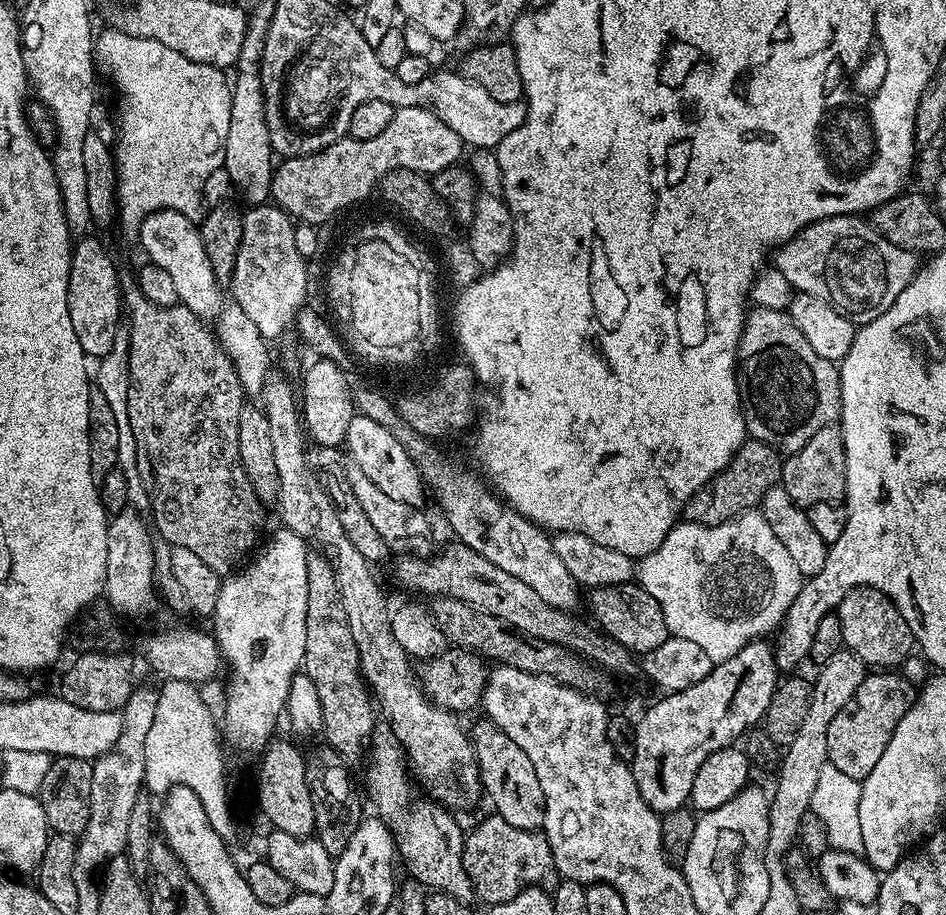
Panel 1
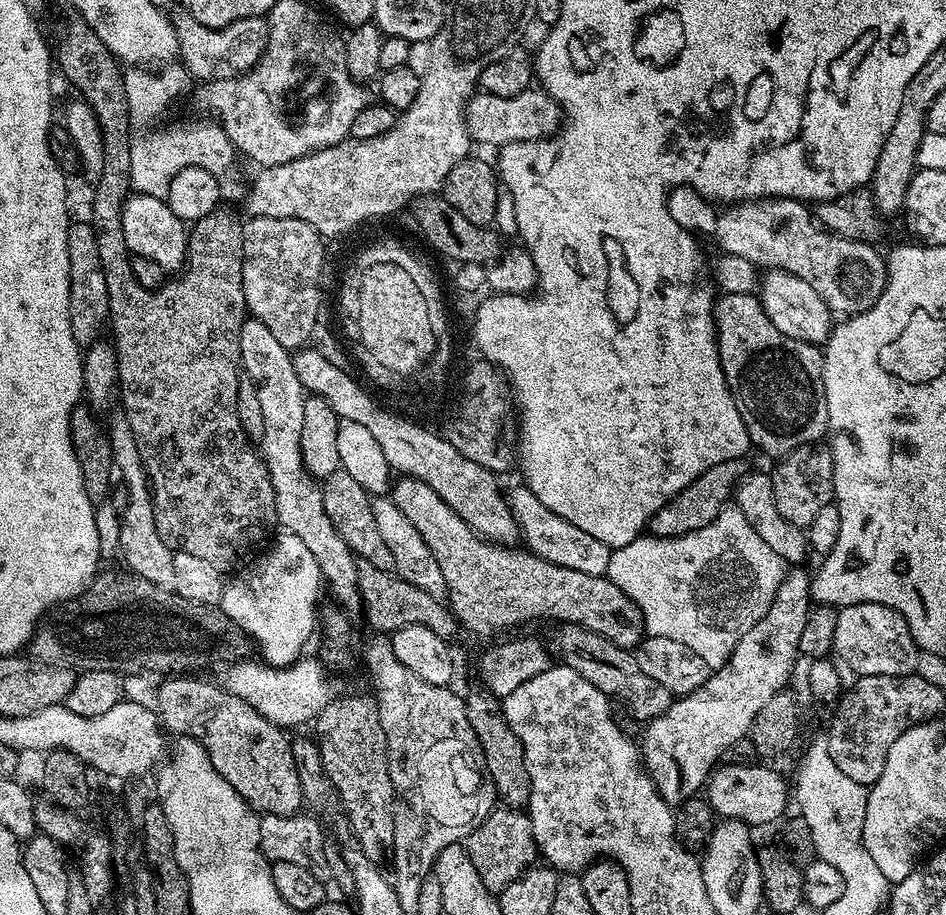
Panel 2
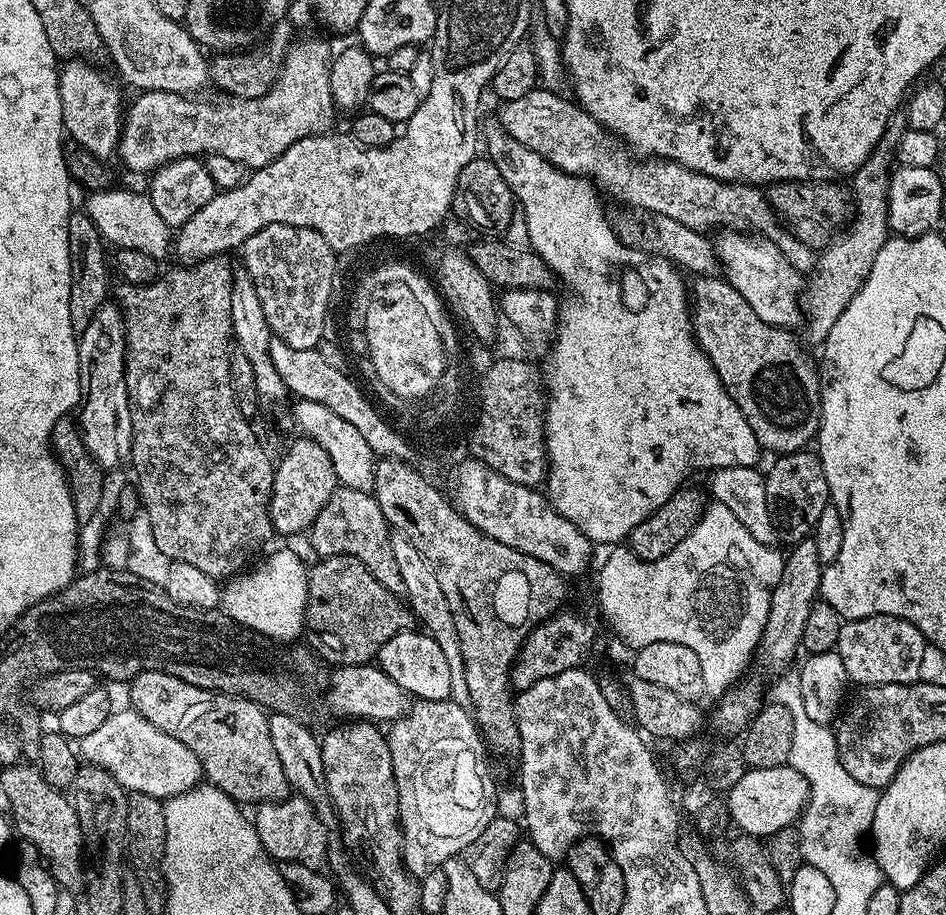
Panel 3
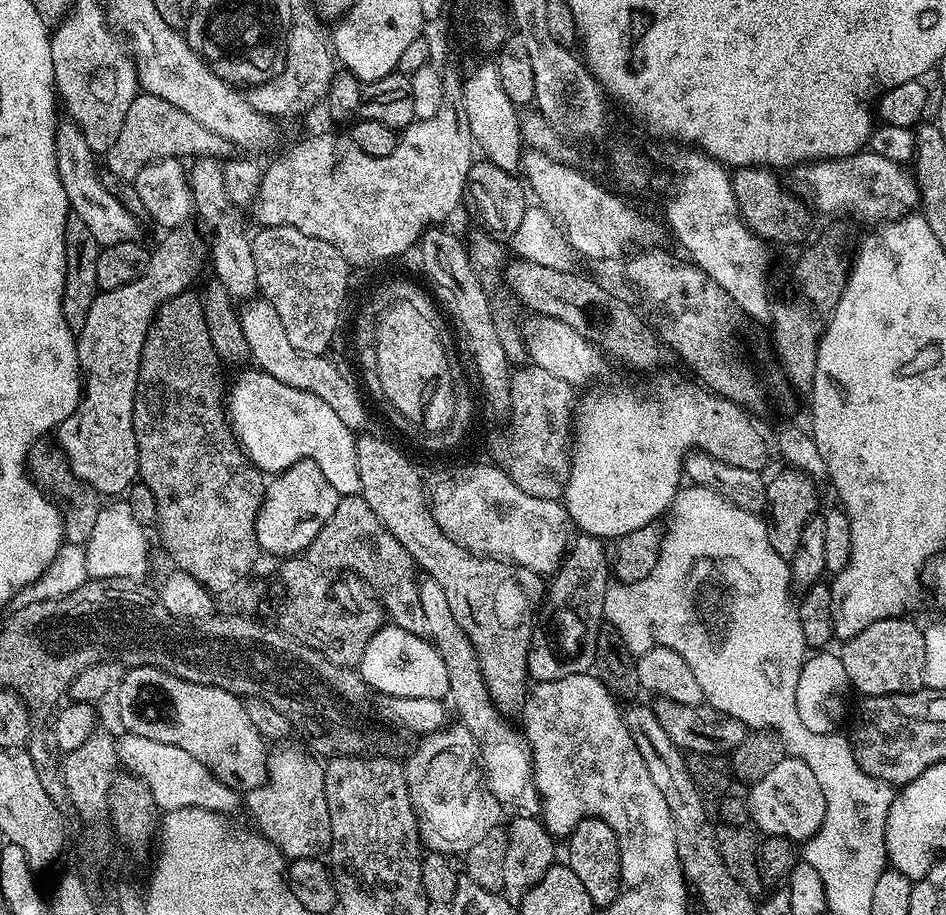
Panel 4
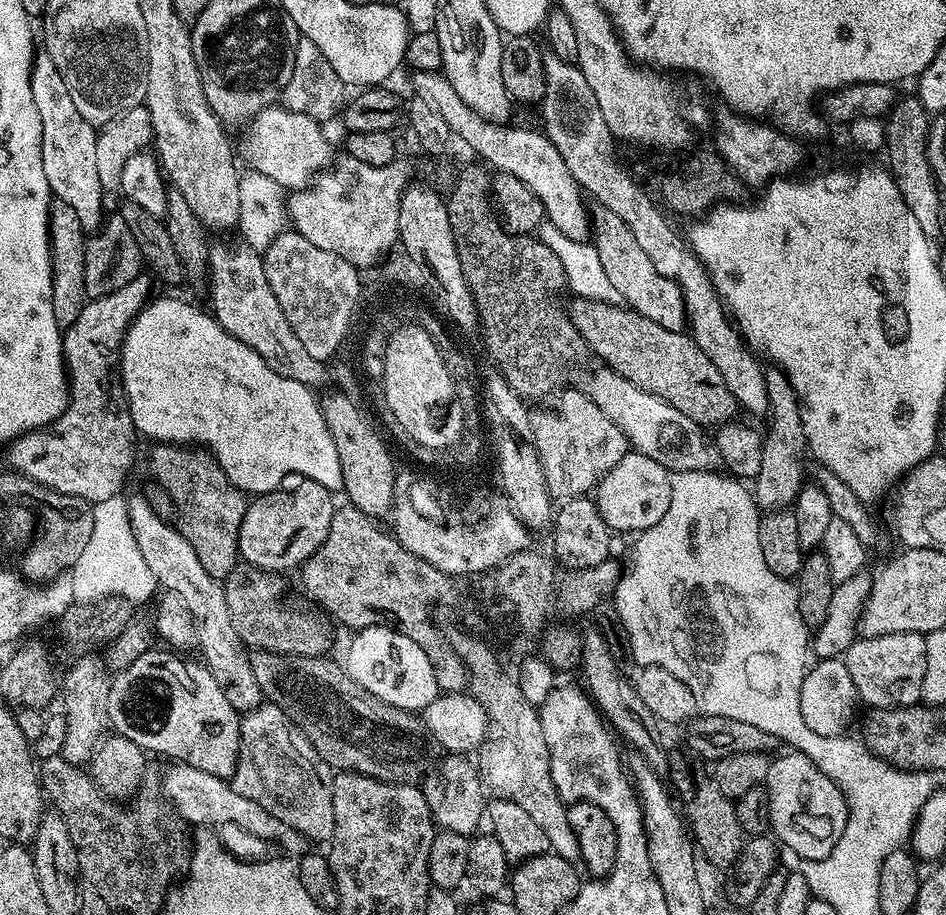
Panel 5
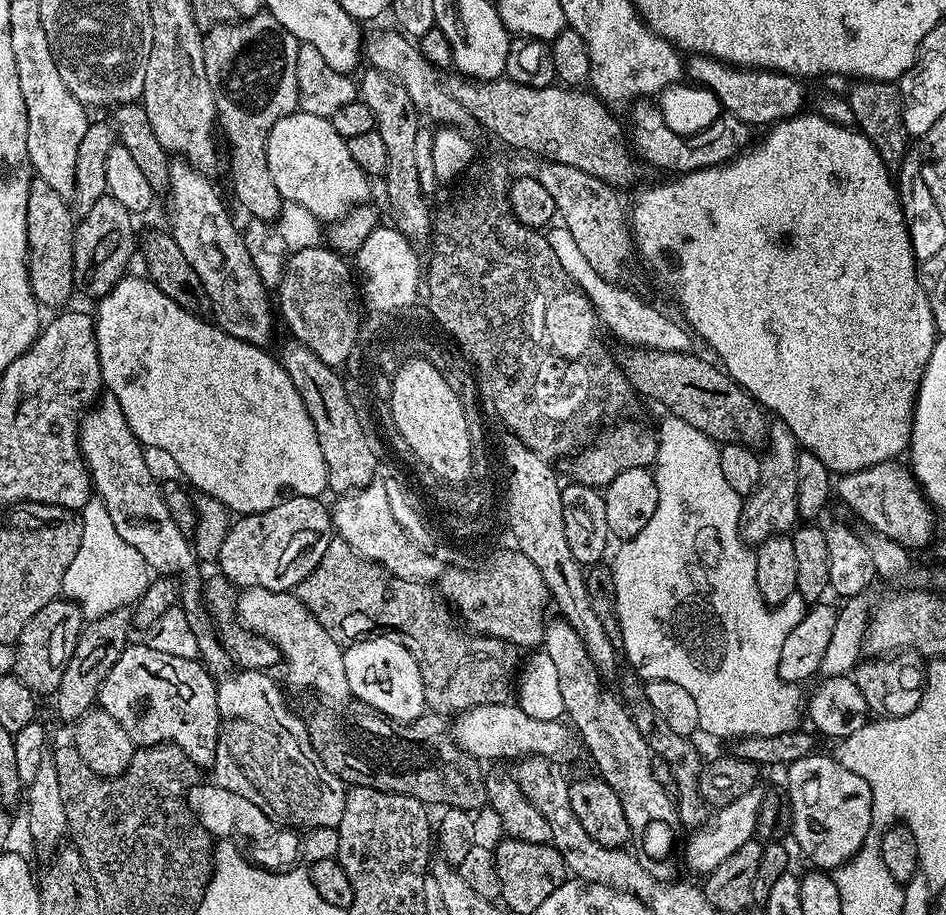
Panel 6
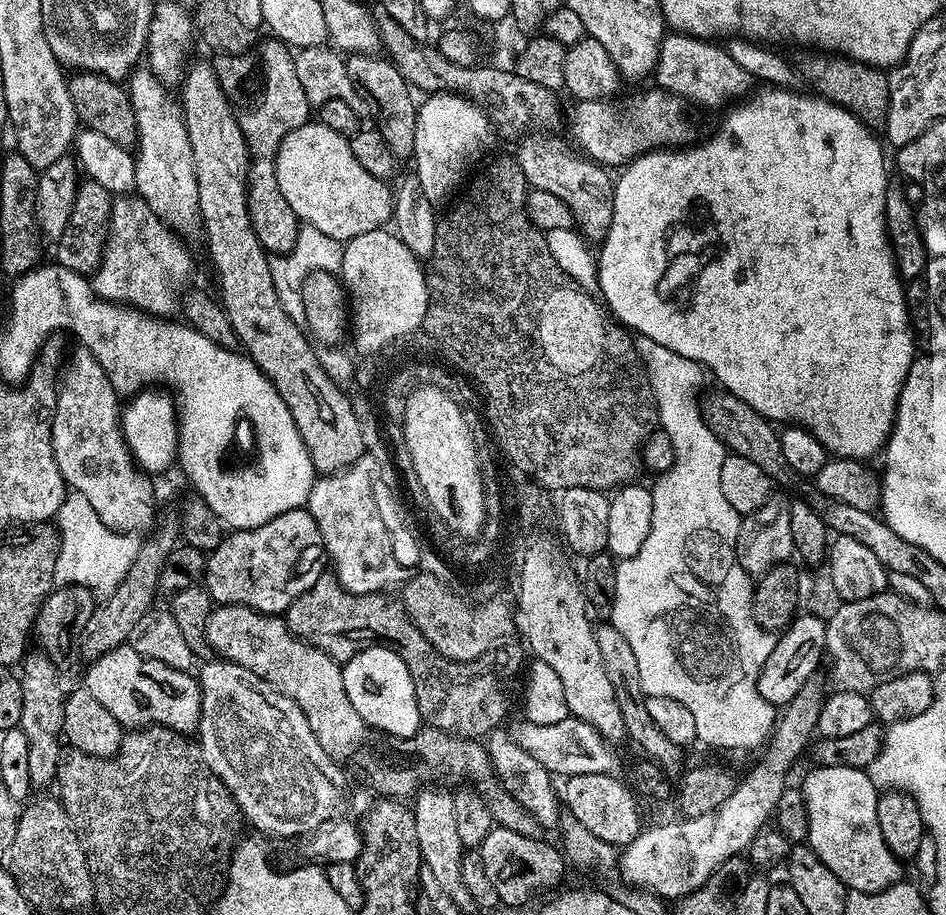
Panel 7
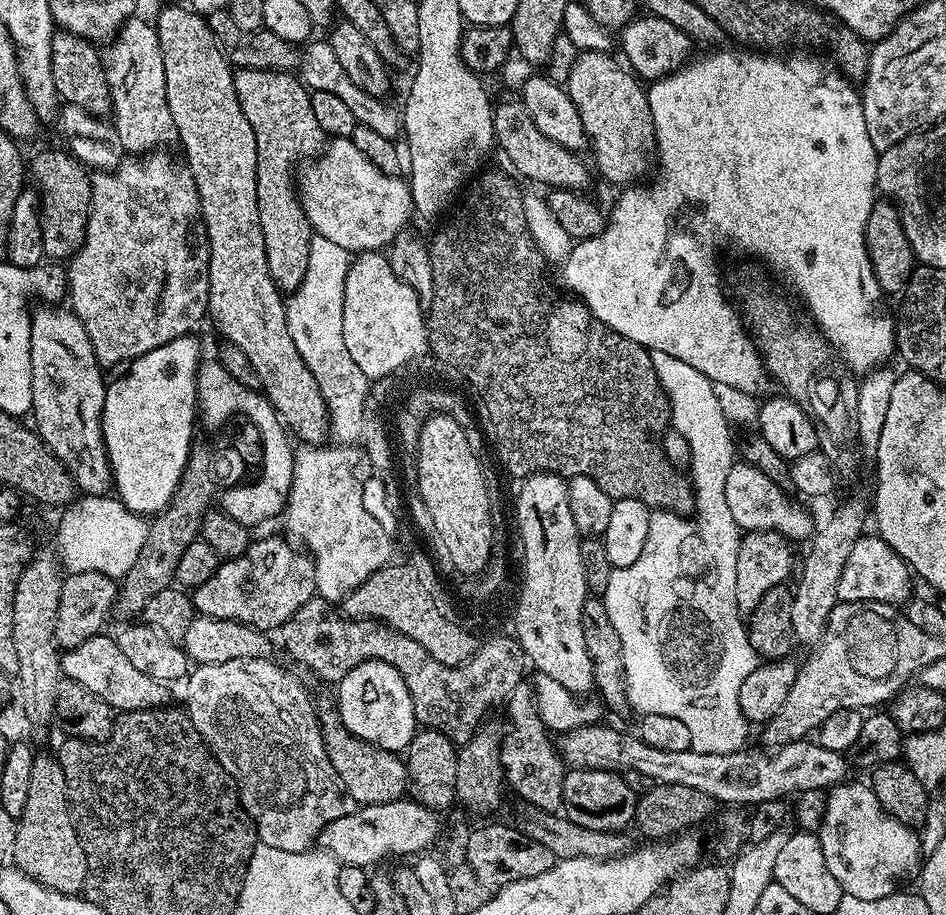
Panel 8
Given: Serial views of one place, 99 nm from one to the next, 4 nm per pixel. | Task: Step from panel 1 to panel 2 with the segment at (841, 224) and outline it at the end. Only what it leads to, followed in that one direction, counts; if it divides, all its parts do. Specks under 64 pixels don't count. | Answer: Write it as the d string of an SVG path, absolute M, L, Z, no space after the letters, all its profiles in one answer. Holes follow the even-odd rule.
M687 186L673 188L668 194L670 218L690 233L713 236L721 253L746 258L746 262L764 270L780 269L797 275L818 292L833 314L841 312L841 317L847 318L870 310L888 281L885 257L879 256L871 243L829 232L804 208L807 207L801 201L787 198L717 206Z

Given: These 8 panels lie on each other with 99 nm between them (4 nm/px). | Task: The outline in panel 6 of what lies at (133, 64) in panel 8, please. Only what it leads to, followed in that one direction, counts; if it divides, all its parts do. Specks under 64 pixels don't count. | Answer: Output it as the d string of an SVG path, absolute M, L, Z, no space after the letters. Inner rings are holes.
M176 158L169 163L166 189L169 224L167 227L172 233L174 242L178 242L182 255L190 261L190 266L194 266L198 278L202 278L202 286L206 286L206 294L212 303L210 316L216 327L239 340L268 346L272 340L272 312L274 316L273 301L272 304L268 301L270 289L263 284L254 262L251 261L241 229L239 227L236 229L223 198L216 193L215 186L208 179L207 175L197 172L192 165L182 159Z

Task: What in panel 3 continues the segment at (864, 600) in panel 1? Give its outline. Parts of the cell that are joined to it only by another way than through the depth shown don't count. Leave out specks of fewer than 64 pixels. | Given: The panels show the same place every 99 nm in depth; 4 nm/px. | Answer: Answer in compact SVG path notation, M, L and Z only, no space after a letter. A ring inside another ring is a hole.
M867 616L847 621L841 627L835 646L848 671L853 685L915 684L921 679L920 667L924 664L926 637L917 625L899 616Z

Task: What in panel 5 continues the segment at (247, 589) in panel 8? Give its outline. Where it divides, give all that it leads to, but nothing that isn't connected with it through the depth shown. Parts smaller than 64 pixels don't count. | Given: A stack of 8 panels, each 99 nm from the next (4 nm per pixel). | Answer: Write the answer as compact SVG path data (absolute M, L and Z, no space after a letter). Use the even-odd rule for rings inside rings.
M301 479L293 488L286 488L257 495L249 503L246 514L242 518L242 526L238 530L239 559L264 572L288 574L291 568L296 570L305 564L314 554L314 550L318 550L318 546L322 546L322 542L326 542L326 534L330 530L330 518L337 509L337 505L332 504L333 493L318 482Z

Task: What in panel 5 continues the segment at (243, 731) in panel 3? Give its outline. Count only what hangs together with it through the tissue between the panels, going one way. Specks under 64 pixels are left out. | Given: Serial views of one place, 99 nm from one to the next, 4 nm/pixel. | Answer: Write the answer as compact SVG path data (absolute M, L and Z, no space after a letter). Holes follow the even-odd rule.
M172 650L164 651L168 652L142 654L134 666L112 676L109 725L145 753L157 752L169 756L169 761L231 778L240 757L241 717L203 663L183 660L183 655Z

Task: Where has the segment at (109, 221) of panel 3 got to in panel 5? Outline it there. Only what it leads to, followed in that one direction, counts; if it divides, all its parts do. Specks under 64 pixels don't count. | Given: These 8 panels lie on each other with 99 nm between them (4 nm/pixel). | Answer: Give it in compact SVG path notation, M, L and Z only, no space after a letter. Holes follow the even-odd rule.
M43 50L37 51L32 61L30 90L34 94L34 106L38 106L38 114L42 114L42 170L46 170L46 182L52 195L72 207L86 230L99 229L102 189L94 159L97 129L78 114L78 106L74 106L70 90L66 90L66 82L62 82L62 74L58 74L58 66L54 66Z

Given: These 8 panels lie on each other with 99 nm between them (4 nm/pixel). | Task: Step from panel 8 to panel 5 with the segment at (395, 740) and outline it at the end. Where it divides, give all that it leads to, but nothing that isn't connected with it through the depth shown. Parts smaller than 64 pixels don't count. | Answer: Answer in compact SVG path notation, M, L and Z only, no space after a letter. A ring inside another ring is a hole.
M383 626L362 628L353 636L356 637L348 648L347 670L354 682L374 694L374 698L416 714L441 695L434 678L434 666L430 666L430 658L426 658L426 650L422 650L418 642L406 638L406 634L395 628Z

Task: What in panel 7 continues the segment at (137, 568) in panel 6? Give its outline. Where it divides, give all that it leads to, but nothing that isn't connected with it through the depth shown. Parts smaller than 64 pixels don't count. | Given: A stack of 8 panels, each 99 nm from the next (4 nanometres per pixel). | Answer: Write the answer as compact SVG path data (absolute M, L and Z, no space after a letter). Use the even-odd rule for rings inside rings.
M74 491L65 496L54 520L60 533L58 562L54 562L55 583L86 586L97 594L113 592L118 582L126 578L126 570L130 570L140 549L140 540L135 535L115 532L113 528L101 524L98 514L94 514L94 506L86 502L84 495Z

